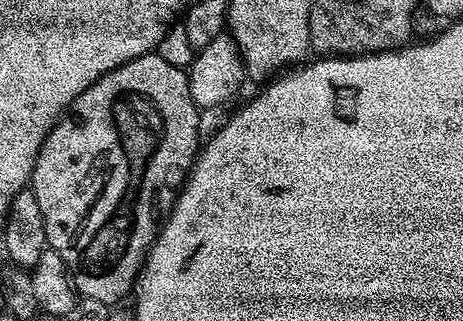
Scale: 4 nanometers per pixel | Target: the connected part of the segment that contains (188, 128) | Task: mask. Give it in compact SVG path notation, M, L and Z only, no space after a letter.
M154 52L144 54L111 72L107 72L91 88L82 92L75 101L69 105L68 110L62 114L58 122L51 128L51 132L43 140L39 148L39 156L35 160L31 188L35 192L35 200L39 200L39 212L43 216L43 224L47 232L48 249L54 250L59 256L63 256L63 264L67 264L69 276L73 279L73 288L82 299L90 297L94 300L115 304L125 293L134 289L140 275L142 266L145 265L145 256L153 242L157 239L159 227L163 219L173 209L174 202L185 179L189 177L199 153L199 141L197 142L197 125L200 124L202 115L197 105L191 100L191 88L189 76L184 69L175 67L163 60L163 56Z

